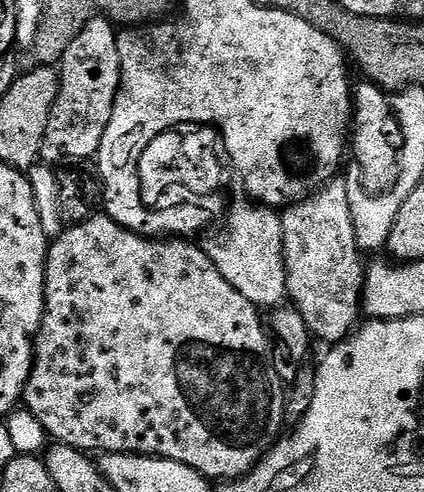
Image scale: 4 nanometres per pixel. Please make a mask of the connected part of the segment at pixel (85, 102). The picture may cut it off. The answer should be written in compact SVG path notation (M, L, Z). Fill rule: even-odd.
M106 16L89 20L85 28L65 48L62 62L58 63L59 91L57 100L53 104L53 112L49 116L49 128L45 128L42 157L48 163L56 164L62 158L79 158L91 160L99 153L99 145L105 136L105 128L109 128L109 120L113 116L113 104L119 91L119 77L121 76L121 56L117 52L116 23Z

